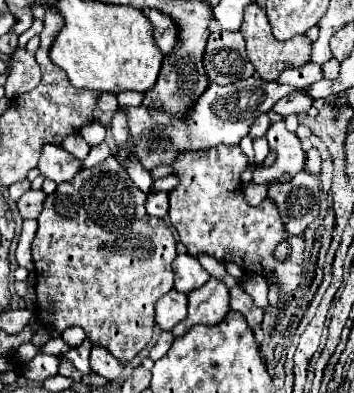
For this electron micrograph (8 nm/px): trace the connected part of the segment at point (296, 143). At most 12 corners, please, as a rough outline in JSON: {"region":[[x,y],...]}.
{"region":[[284,120],[272,124],[266,140],[276,162],[256,168],[252,180],[262,184],[304,168],[300,138]]}

